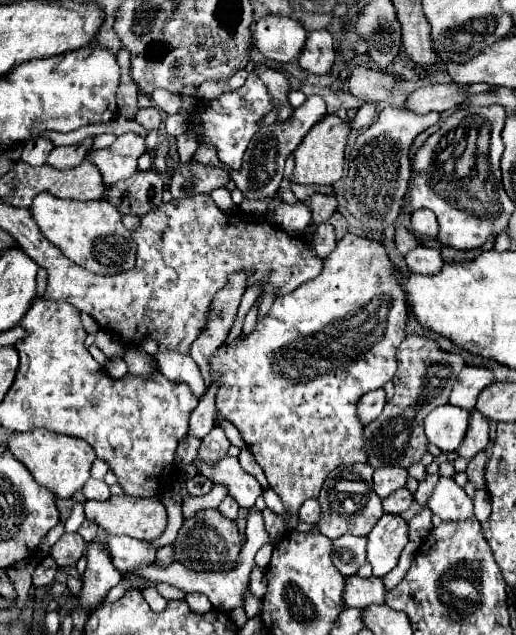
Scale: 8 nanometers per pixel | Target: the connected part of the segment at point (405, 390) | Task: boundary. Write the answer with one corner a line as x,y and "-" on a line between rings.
409,335
397,351
399,367
393,377
395,397
387,401
383,413
365,425
363,441
367,449
367,463
373,469
383,465
395,465
407,469
413,463
421,463
427,453
427,437
423,433
423,419
439,405
449,403
455,377
465,367
459,353
449,353
439,347
437,341
421,335

